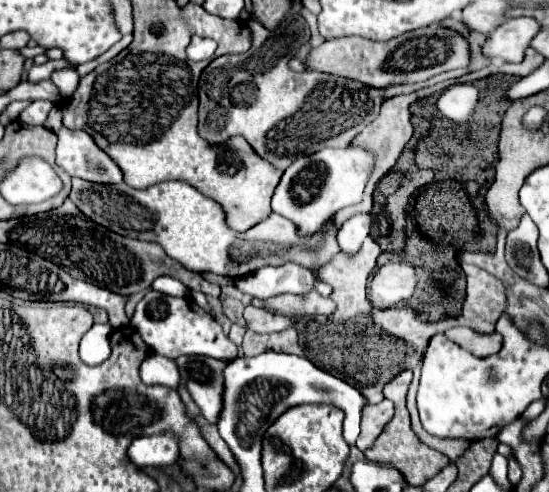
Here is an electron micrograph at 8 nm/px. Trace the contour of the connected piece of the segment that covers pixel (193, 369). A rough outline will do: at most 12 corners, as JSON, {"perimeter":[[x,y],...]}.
{"perimeter":[[201,355],[177,365],[201,415],[223,411],[223,367]]}

